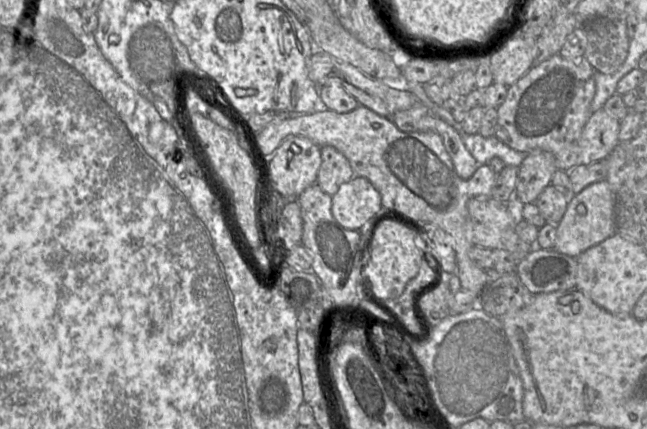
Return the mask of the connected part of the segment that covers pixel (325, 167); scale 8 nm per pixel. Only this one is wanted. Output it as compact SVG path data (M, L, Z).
M332 146L321 147L321 165L316 184L322 191L333 196L340 186L350 181L355 174L348 159Z

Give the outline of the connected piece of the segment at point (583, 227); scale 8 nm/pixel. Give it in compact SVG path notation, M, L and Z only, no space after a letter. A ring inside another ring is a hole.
M605 180L599 181L572 195L563 218L555 228L556 241L553 249L575 258L614 235L617 232L614 195L609 183Z

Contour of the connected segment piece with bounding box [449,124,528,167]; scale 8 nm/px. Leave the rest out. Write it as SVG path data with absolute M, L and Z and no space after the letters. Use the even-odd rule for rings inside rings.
M461 124L459 127L449 125L458 131L465 147L480 165L487 164L492 158L499 158L506 165L519 167L528 154L513 150L495 136L469 134L462 130Z

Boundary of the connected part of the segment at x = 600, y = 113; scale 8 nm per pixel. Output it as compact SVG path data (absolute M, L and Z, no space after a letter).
M604 108L592 112L579 140L581 164L603 161L619 144L619 130L620 121Z

